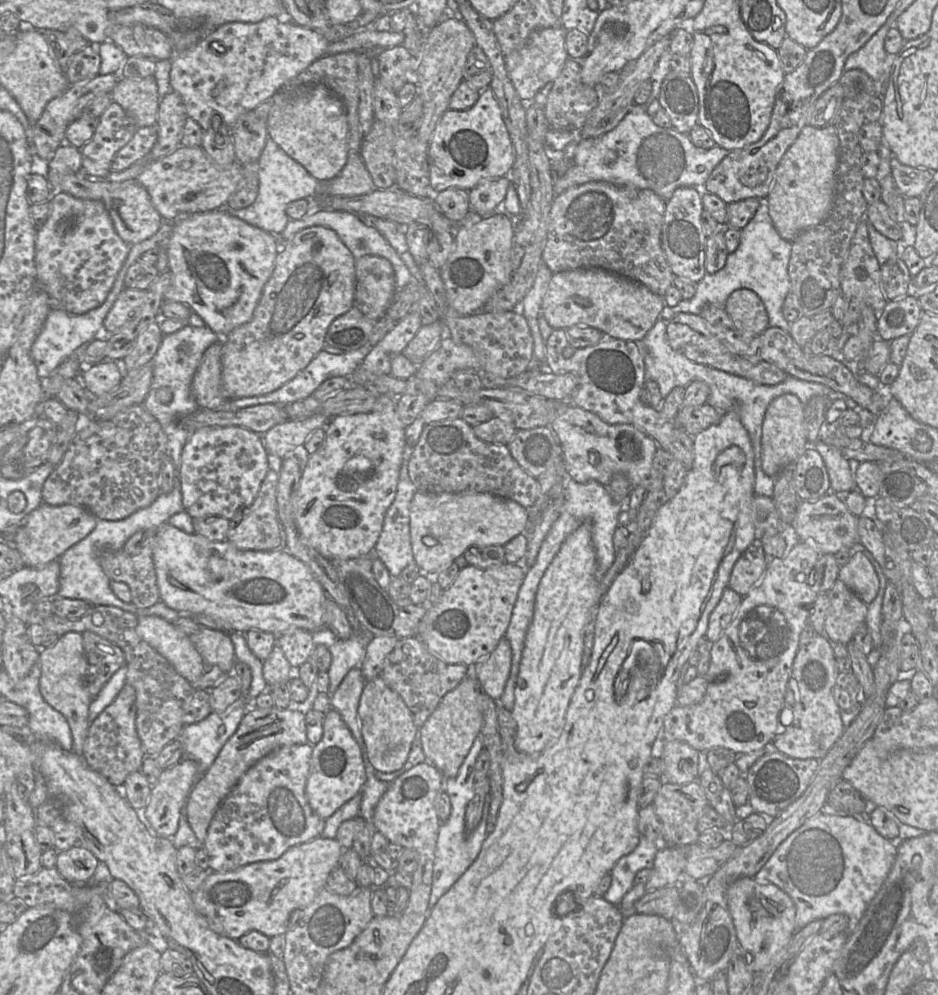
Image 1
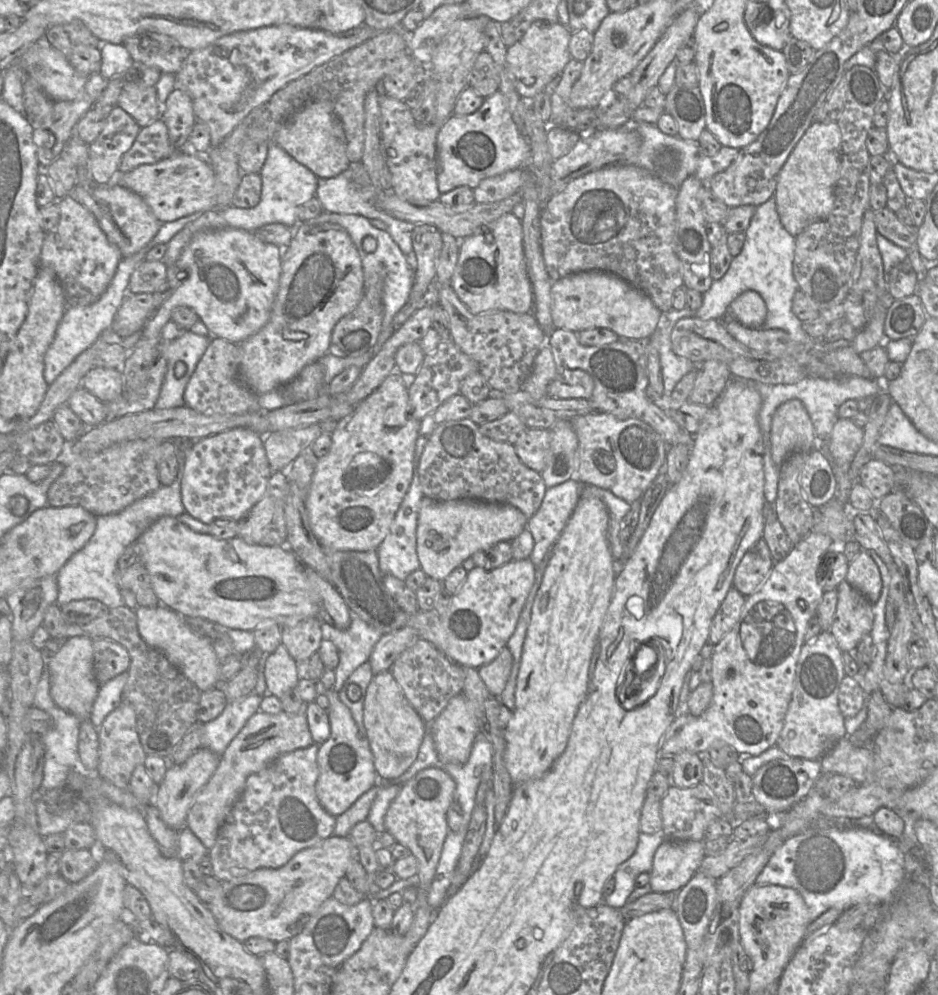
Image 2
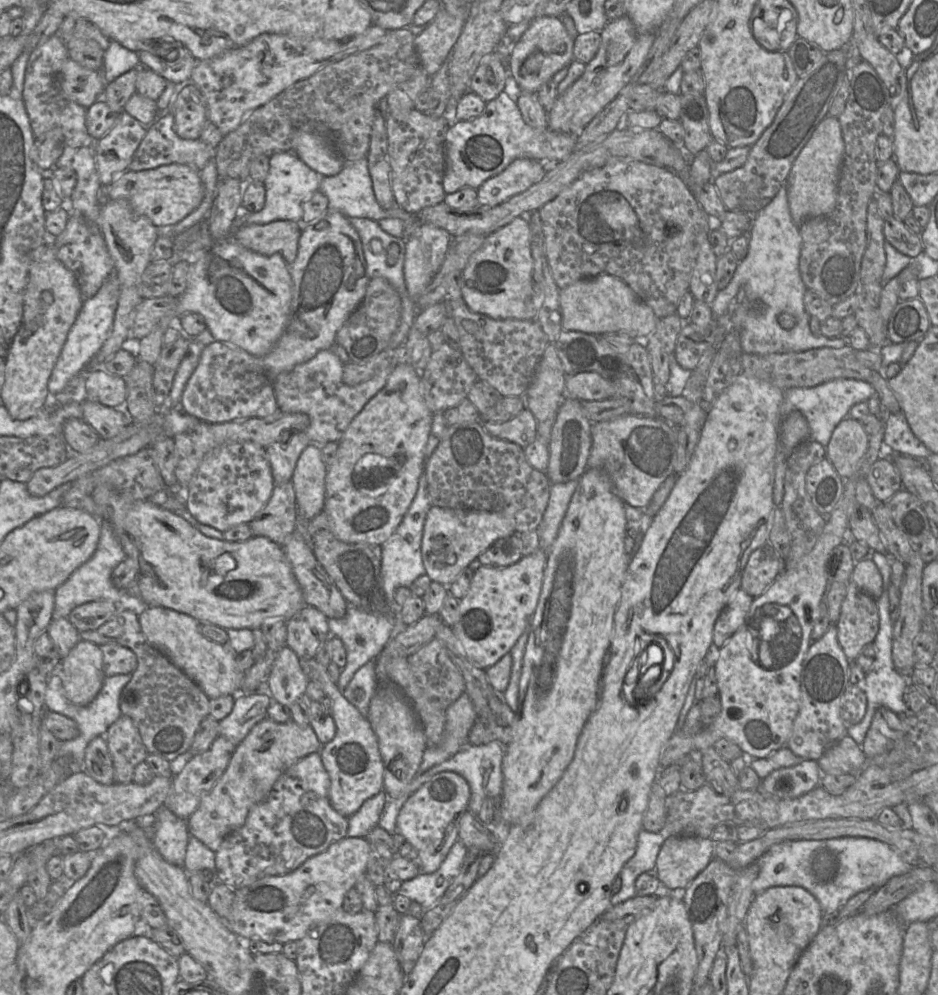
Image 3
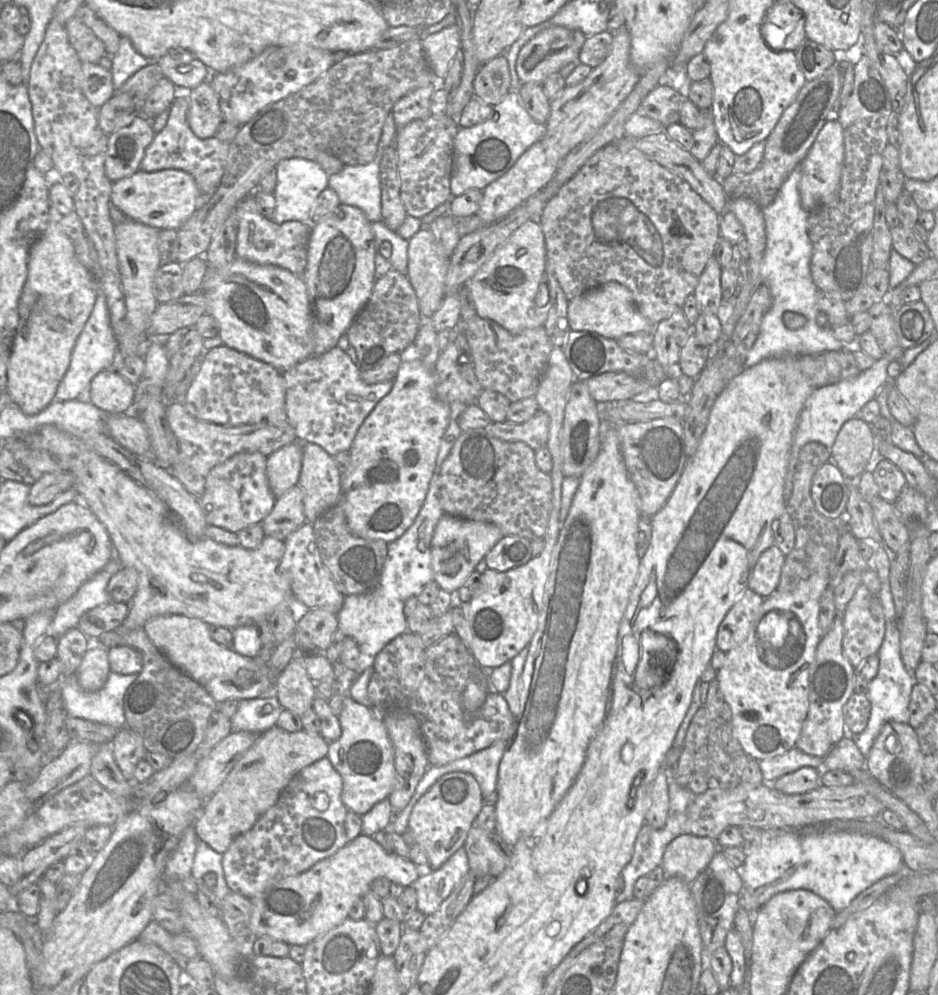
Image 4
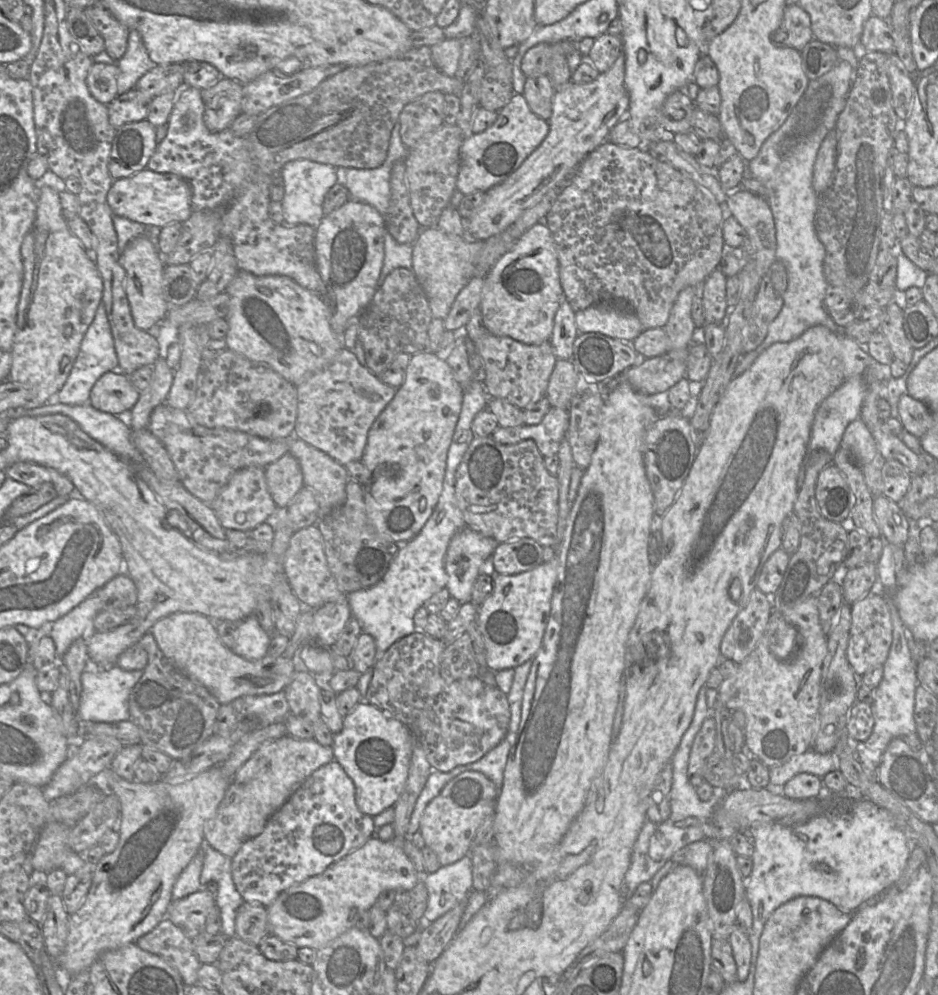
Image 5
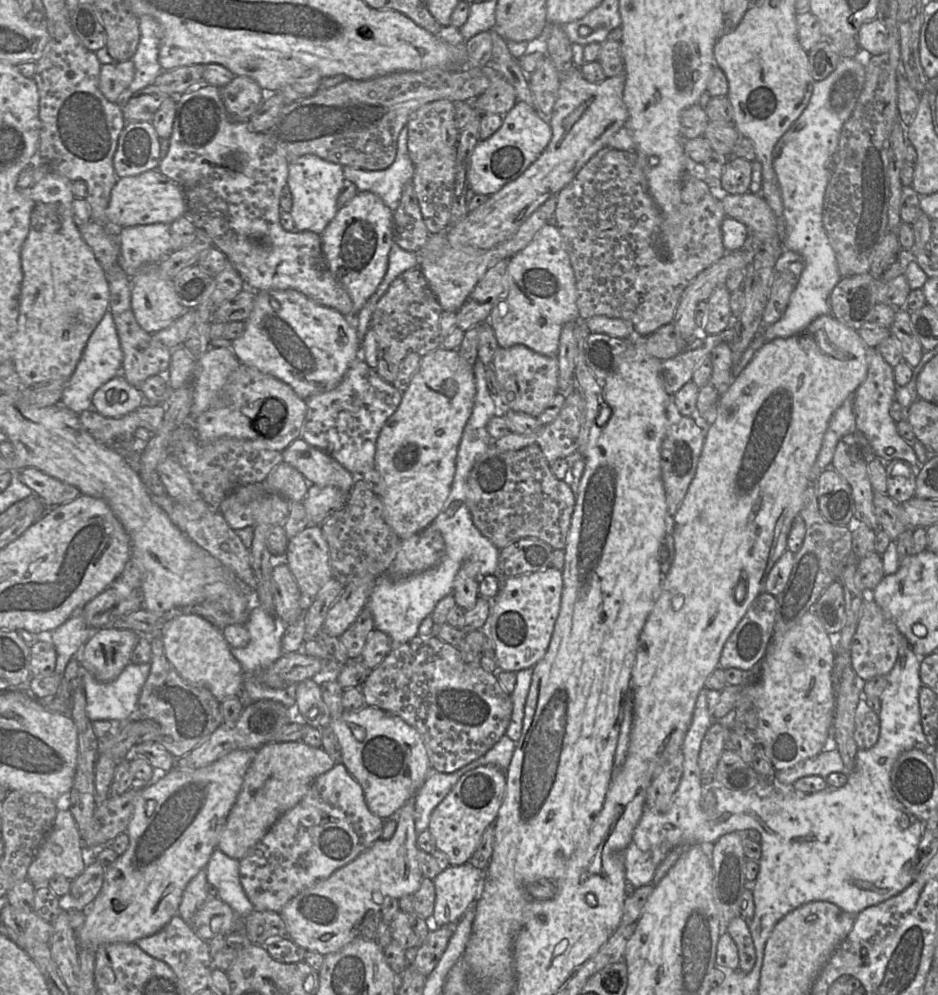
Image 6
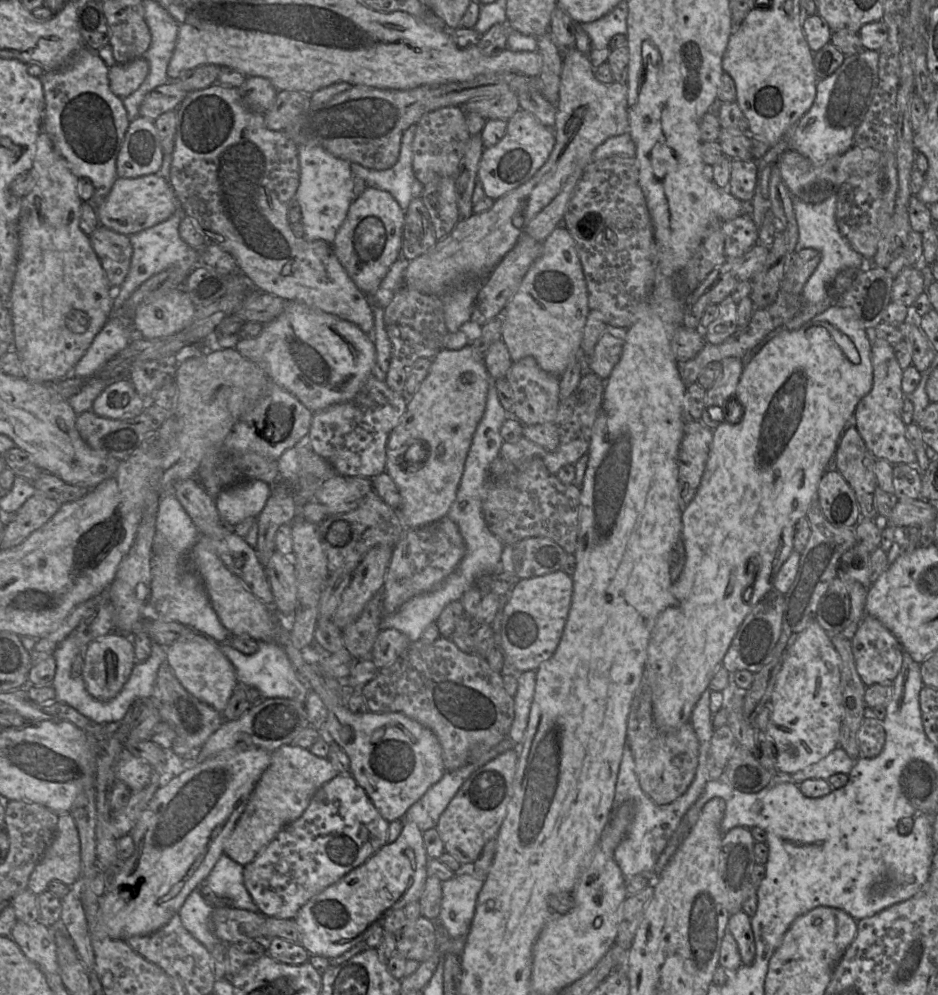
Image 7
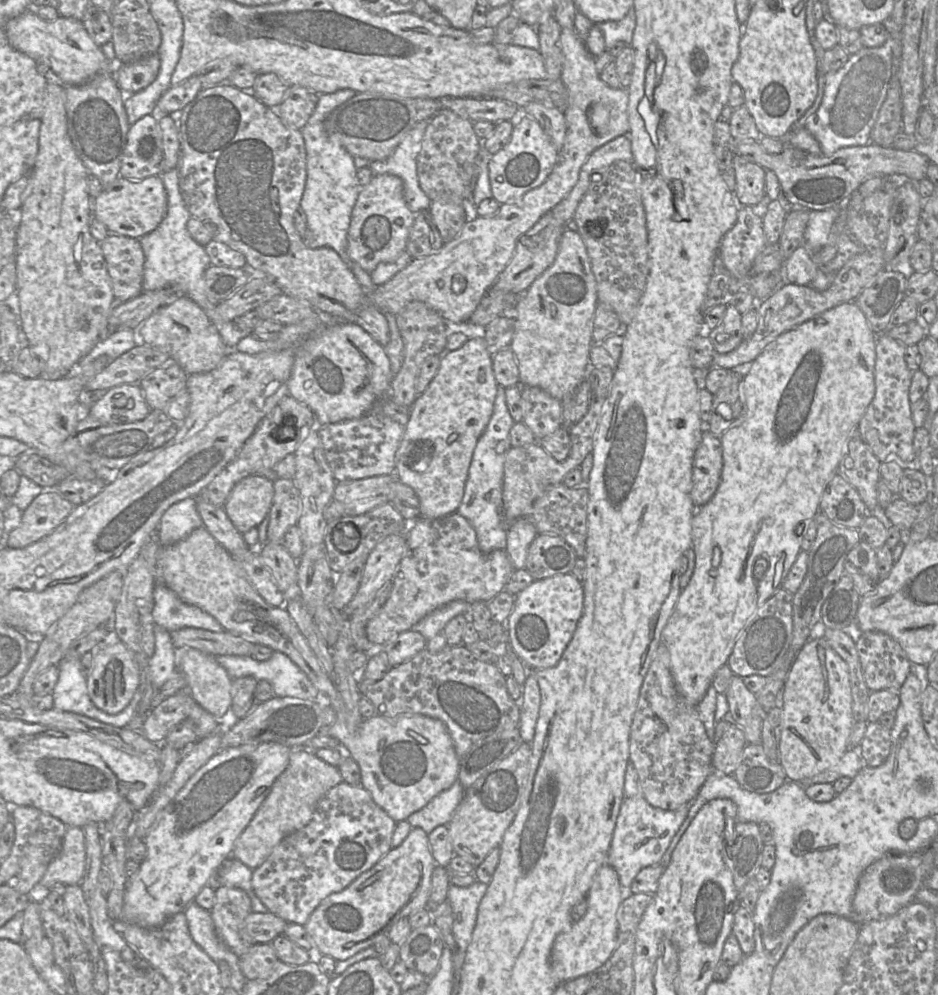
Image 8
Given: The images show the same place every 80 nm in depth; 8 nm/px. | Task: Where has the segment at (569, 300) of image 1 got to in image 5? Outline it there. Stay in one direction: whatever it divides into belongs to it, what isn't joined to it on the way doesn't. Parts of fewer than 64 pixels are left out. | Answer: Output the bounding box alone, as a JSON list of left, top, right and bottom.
[575,304,645,342]

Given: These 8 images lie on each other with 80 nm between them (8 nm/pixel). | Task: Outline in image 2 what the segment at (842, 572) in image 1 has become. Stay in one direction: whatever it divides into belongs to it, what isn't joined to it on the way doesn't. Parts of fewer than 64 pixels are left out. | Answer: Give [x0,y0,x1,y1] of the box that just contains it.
[846,550,882,604]

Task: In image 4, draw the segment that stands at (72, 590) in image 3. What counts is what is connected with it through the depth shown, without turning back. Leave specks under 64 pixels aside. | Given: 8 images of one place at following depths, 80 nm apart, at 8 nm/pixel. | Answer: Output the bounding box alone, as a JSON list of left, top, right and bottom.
[49,553,122,639]

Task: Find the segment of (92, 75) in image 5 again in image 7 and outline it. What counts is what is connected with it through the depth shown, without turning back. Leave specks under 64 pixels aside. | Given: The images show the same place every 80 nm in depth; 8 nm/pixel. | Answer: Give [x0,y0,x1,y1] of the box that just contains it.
[108,58,149,98]

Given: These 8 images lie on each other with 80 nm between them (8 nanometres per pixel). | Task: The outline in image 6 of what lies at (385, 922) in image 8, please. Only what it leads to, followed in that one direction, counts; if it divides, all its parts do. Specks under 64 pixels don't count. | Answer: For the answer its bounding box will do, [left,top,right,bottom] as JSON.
[279,796,423,955]

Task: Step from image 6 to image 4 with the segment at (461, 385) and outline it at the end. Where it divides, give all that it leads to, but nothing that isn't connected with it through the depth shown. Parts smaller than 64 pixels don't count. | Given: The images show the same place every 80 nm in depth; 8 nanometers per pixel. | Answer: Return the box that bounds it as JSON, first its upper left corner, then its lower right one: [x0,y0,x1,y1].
[340,359,450,543]

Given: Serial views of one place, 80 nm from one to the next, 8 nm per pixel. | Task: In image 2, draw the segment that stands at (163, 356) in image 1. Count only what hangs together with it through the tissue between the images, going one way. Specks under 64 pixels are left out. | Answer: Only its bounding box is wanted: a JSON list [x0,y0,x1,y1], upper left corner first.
[156,330,215,409]

